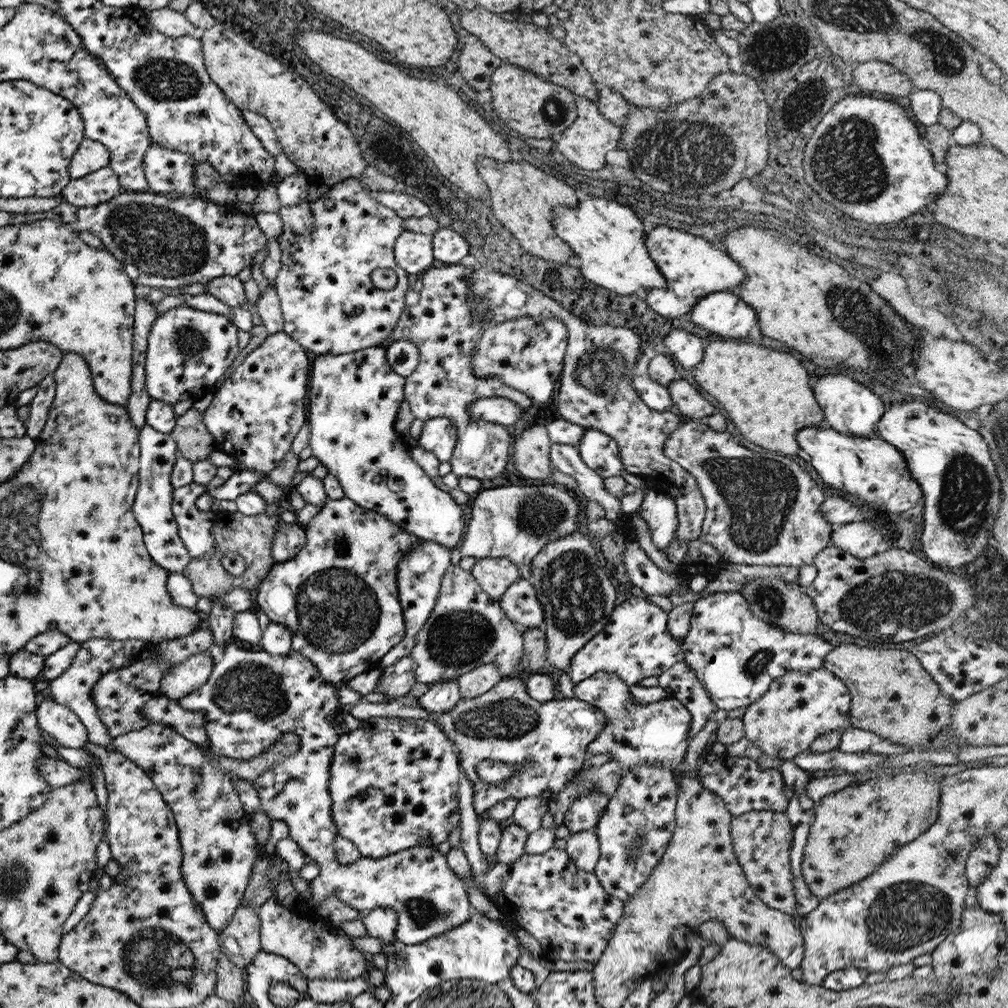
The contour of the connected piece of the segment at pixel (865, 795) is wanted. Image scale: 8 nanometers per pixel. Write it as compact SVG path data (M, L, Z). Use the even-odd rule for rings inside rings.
M899 771L899 774L895 776L880 776L879 778L871 778L870 780L864 781L858 785L844 787L841 790L835 791L834 793L827 794L819 800L812 803L811 811L812 819L809 825L809 832L804 840L800 867L801 874L809 892L818 900L827 898L843 887L847 888L860 880L863 880L866 876L869 876L890 854L897 852L897 849L904 844L915 840L923 832L927 831L927 828L931 827L931 824L935 822L938 817L938 810L940 809L940 778L935 776L934 773L925 775L923 771L910 771L905 772Z

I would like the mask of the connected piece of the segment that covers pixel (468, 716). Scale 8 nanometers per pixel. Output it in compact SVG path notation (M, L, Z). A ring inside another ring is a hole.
M505 677L497 682L493 688L487 692L464 699L462 696L457 704L444 713L427 712L418 705L415 697L405 695L399 700L391 702L365 702L357 703L351 707L351 716L358 718L361 722L364 719L374 717L399 717L421 719L424 721L436 720L443 734L454 744L458 755L458 766L470 782L472 790L472 807L479 815L486 811L496 802L505 799L522 799L527 797L554 797L559 790L566 786L566 782L577 773L584 765L587 757L586 746L597 738L597 735L606 726L607 717L597 707L592 707L586 702L577 700L577 698L563 698L539 702L533 700L525 694L524 682L515 677ZM482 760L499 761L516 766L516 772L507 780L502 780L498 784L488 784L481 782L476 773L476 766Z

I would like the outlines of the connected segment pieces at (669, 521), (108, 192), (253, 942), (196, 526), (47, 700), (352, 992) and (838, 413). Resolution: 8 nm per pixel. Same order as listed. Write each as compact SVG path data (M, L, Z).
M648 488L636 513L646 522L653 546L668 559L667 546L675 536L678 523L674 500Z
M109 165L89 171L85 176L70 179L62 188L62 201L80 208L102 204L121 192L117 175Z
M237 905L229 922L218 932L221 954L225 955L242 972L260 947L260 922L256 909Z
M191 481L172 490L171 512L190 559L211 558L215 542L209 534L214 516L194 507L195 499L204 492L204 485Z
M49 696L38 700L35 716L40 730L65 748L82 749L88 740L86 728L75 713Z
M362 973L362 976L351 980L309 980L306 982L305 994L315 1002L332 1004L335 1000L350 1001L354 996L370 988L365 973Z
M839 371L811 380L812 393L821 408L823 424L838 433L858 437L877 437L874 426L886 409L886 405L869 388L861 386L855 380L844 376Z

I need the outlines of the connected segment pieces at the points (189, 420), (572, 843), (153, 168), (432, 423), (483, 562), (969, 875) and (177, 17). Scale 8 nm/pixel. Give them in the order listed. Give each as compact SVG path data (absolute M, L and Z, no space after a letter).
M192 407L176 417L170 436L175 441L177 454L185 460L200 461L215 450L213 437L203 424L202 413Z
M593 830L574 832L566 838L564 851L578 869L593 872L599 858L599 843Z
M150 144L142 158L142 167L149 190L159 195L176 195L193 197L197 193L194 187L194 164L196 162L187 154L167 150L156 144Z
M444 416L425 419L420 435L413 443L427 452L432 452L439 462L447 462L456 443L456 428Z
M506 558L477 559L470 574L481 591L496 601L520 578L517 567Z
M995 833L980 838L969 851L964 864L968 886L975 888L995 866L1001 846L994 839Z
M167 7L145 12L144 15L151 27L168 37L191 36L196 29L182 13Z

